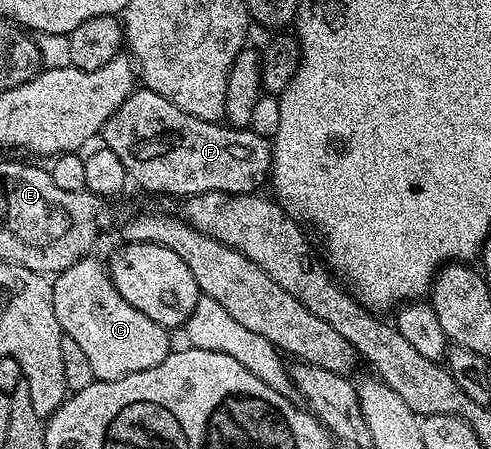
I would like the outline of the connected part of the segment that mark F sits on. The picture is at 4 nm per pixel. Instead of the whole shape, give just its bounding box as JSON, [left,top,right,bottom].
[100,86,274,198]

